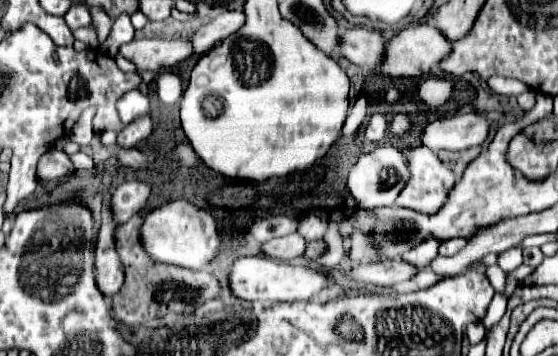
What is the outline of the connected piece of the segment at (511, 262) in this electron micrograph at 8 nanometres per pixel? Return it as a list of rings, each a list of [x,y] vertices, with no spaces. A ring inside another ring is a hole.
[[[511,248],[507,252],[503,252],[499,256],[499,266],[505,270],[505,272],[513,272],[515,268],[519,268],[523,264],[523,258],[521,258],[521,248]]]

